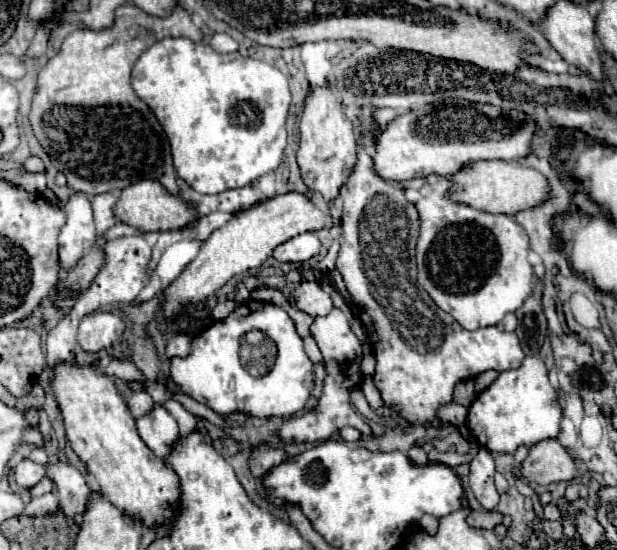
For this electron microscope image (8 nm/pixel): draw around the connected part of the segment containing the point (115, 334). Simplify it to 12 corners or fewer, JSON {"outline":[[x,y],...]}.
{"outline":[[95,311],[79,325],[87,353],[115,343],[125,331],[117,313]]}

